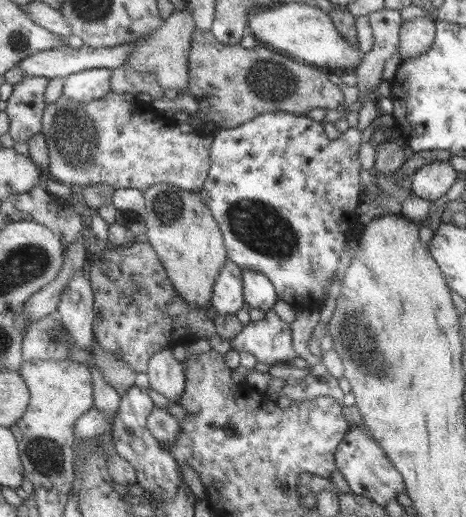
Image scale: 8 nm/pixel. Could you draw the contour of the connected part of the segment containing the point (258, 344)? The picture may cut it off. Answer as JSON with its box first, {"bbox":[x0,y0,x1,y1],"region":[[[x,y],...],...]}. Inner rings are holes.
{"bbox":[229,308,297,365],"region":[[[270,308],[261,320],[243,323],[240,332],[229,340],[229,344],[236,351],[252,353],[257,362],[269,365],[291,363],[297,355],[292,349],[288,325]]]}

